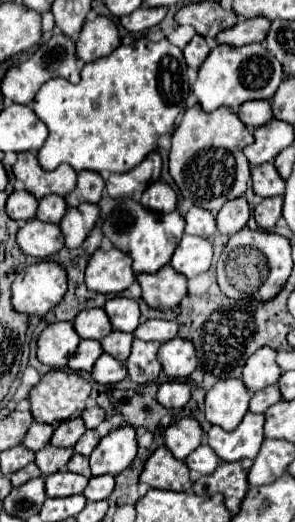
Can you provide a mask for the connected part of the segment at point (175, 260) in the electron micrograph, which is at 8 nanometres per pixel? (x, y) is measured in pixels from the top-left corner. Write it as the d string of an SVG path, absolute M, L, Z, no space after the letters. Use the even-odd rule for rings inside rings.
M185 234L171 258L171 266L187 278L195 278L209 270L213 246L207 238Z

